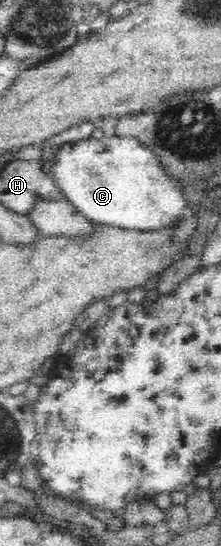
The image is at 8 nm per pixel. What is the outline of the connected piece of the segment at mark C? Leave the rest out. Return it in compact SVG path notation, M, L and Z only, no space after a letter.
M118 135L88 137L60 144L50 169L52 183L89 221L117 228L163 228L184 210L186 199L178 184L166 178L156 155L144 148L137 138Z

